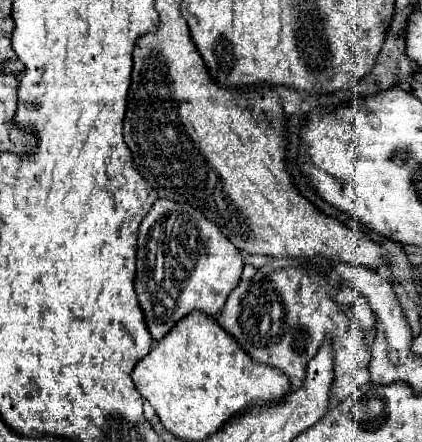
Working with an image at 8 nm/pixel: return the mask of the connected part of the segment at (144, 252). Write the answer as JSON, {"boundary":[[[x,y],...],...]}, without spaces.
{"boundary":[[[159,198],[145,214],[137,232],[137,272],[133,278],[135,292],[139,298],[139,306],[143,308],[145,324],[153,340],[161,340],[181,318],[189,312],[199,310],[207,316],[217,316],[231,290],[239,284],[243,272],[243,256],[241,252],[221,234],[221,230],[209,222],[199,210],[189,204],[179,204],[173,200]]]}

